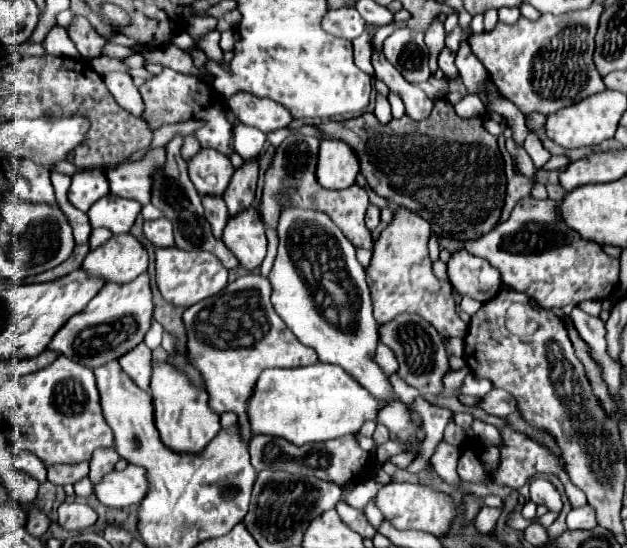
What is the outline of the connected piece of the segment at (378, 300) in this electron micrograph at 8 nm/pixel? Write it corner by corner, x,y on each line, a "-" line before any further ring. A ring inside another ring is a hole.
405,206
393,210
393,220
375,240
373,258
367,268
367,284
373,300
373,316
377,324
387,324
399,314
417,314
427,320
441,336
465,338
467,324
455,312
453,288
447,280
439,280
431,270
431,258
427,252
427,242
431,236
431,226
417,212

